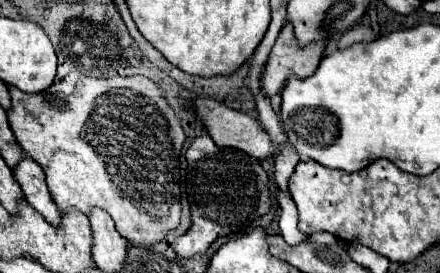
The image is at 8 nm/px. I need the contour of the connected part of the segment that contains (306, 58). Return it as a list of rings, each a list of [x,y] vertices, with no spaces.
[[[285,22],[269,54],[269,60],[263,68],[263,76],[261,76],[263,96],[273,98],[275,94],[281,94],[291,74],[297,78],[311,76],[321,62],[323,48],[325,44],[309,44],[309,48],[297,48],[293,26]]]

